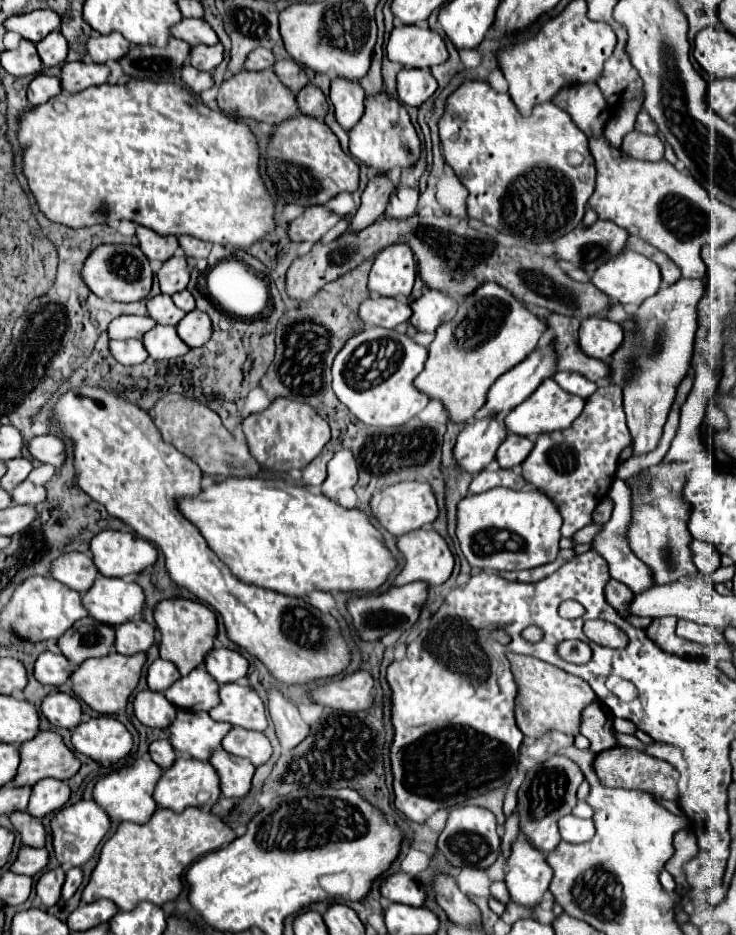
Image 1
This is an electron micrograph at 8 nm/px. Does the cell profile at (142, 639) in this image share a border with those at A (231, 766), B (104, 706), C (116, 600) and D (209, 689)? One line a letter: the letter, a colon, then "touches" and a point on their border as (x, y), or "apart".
A: apart
B: touches (126, 654)
C: touches (128, 620)
D: apart

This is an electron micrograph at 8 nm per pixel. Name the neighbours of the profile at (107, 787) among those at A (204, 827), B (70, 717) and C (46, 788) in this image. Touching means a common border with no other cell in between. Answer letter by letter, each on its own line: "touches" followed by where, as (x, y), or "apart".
A: touches (138, 822)
B: apart
C: apart

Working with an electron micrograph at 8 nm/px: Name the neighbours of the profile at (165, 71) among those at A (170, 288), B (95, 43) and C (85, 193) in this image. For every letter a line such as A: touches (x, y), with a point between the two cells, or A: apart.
A: apart
B: touches (126, 53)
C: touches (157, 81)

